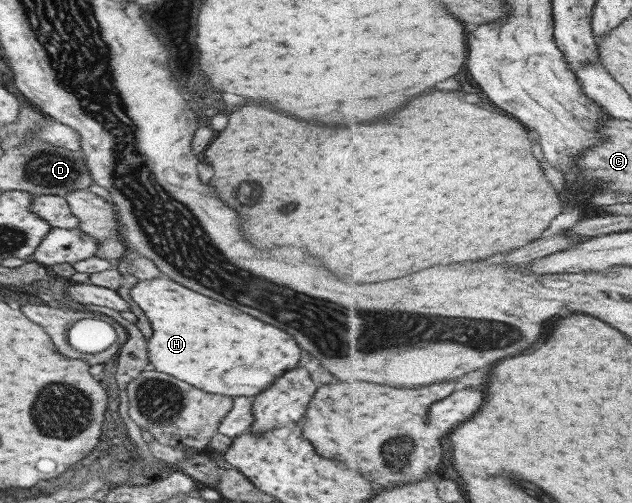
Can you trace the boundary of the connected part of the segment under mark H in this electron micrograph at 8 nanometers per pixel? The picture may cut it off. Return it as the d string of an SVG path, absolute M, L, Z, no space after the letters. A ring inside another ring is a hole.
M160 276L150 280L138 280L138 282L134 283L134 286L130 288L128 295L133 302L138 305L138 308L144 312L148 322L150 322L150 330L152 330L152 334L150 334L148 344L146 344L146 350L148 350L147 363L154 366L156 372L170 374L170 376L174 376L176 380L185 382L186 384L203 390L204 392L230 397L244 396L253 398L258 392L261 393L265 388L268 388L268 386L270 386L280 374L284 374L286 370L296 368L296 362L300 360L301 348L296 348L296 342L294 342L286 332L282 332L282 330L278 330L278 328L274 328L274 326L268 326L268 324L264 324L264 322L260 322L260 320L256 320L256 318L252 318L252 316L248 316L248 314L244 314L244 312L240 312L240 310L236 310L236 308L230 308L230 306L220 304L220 302L214 302L214 300L202 296L202 294L196 294L196 292L192 292L192 290L184 288L184 286L180 286L180 284L170 280L166 276Z

